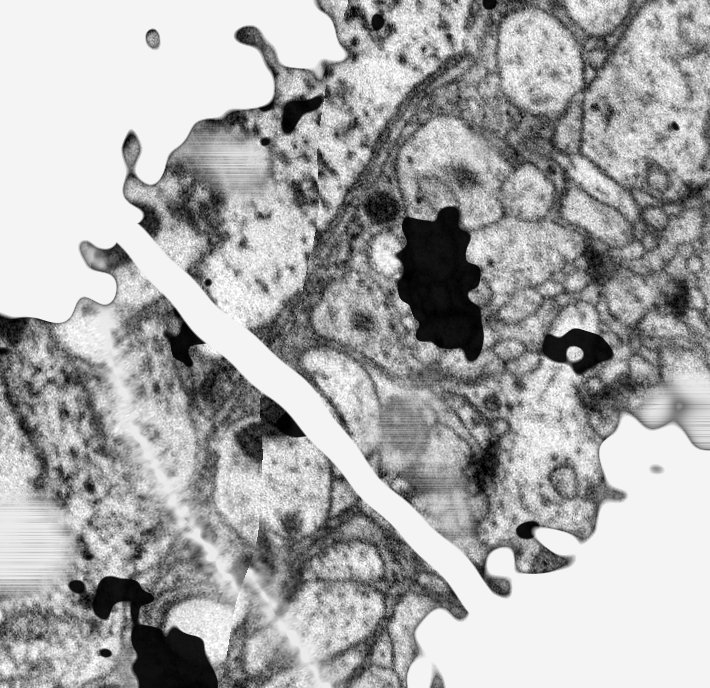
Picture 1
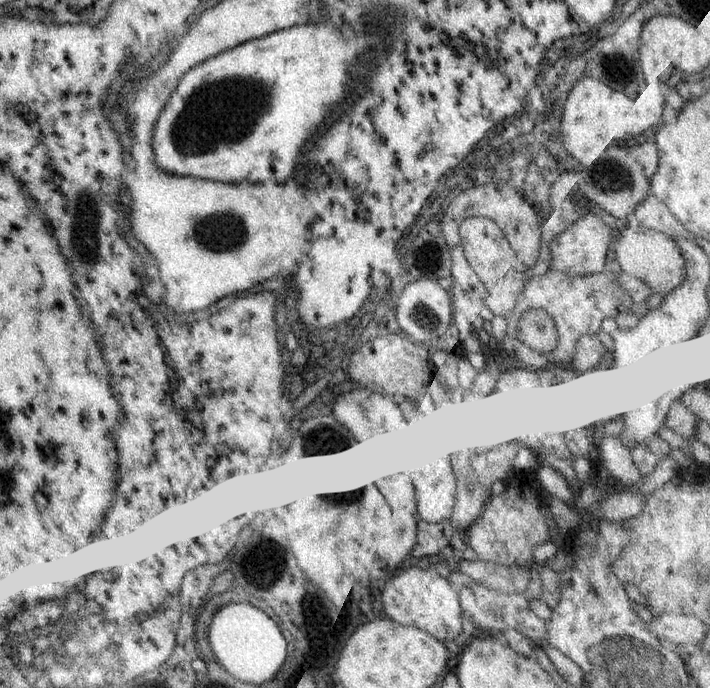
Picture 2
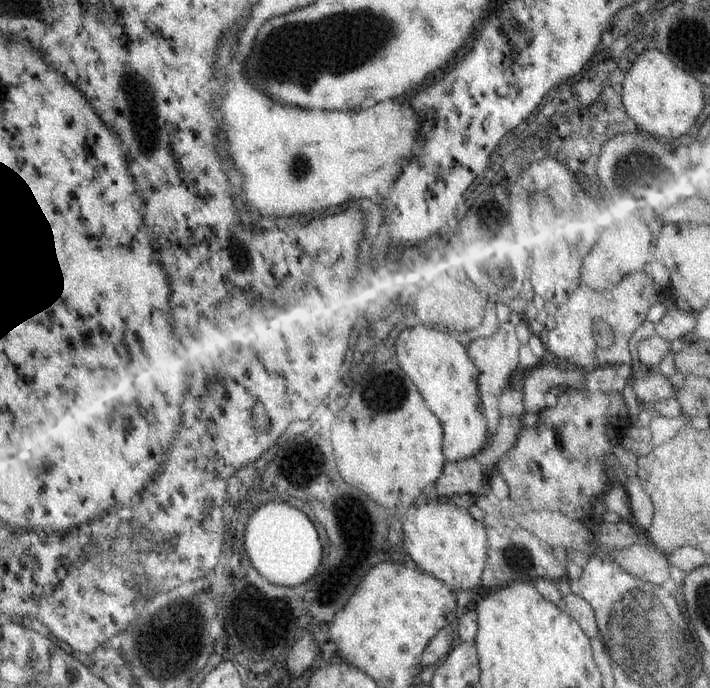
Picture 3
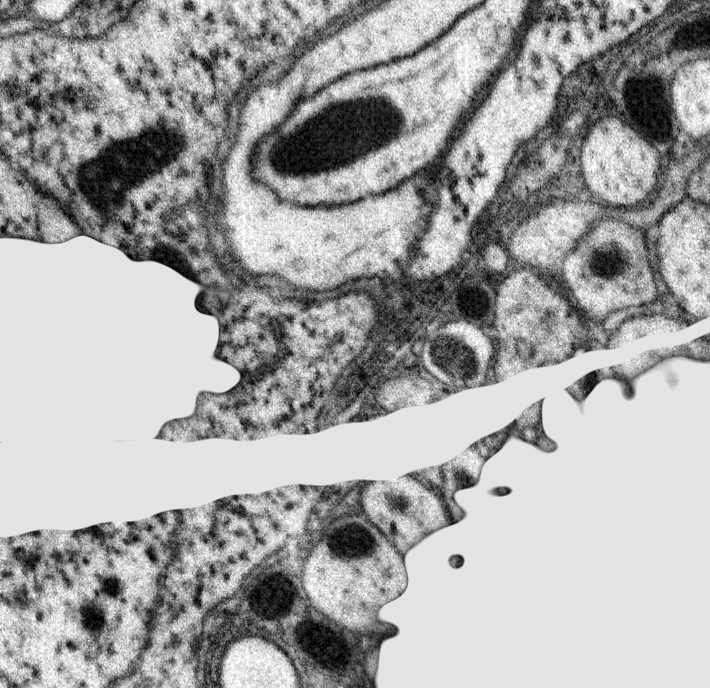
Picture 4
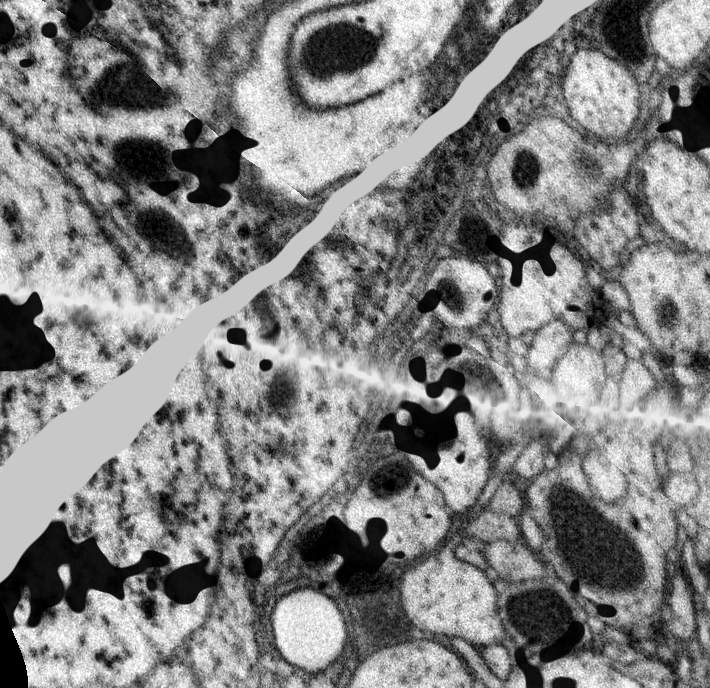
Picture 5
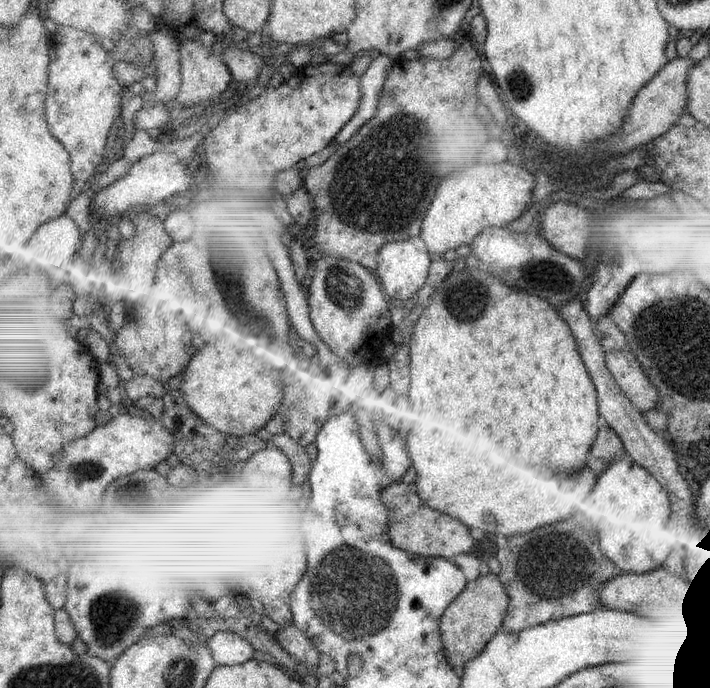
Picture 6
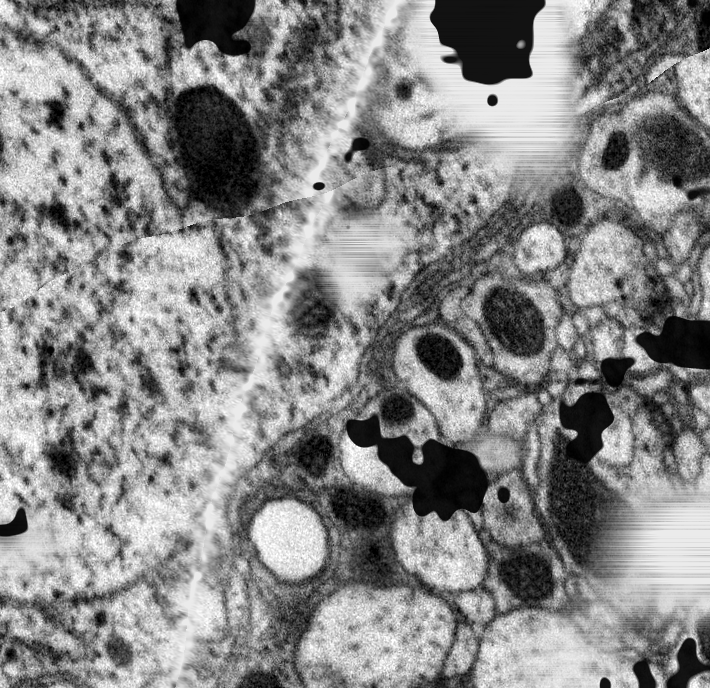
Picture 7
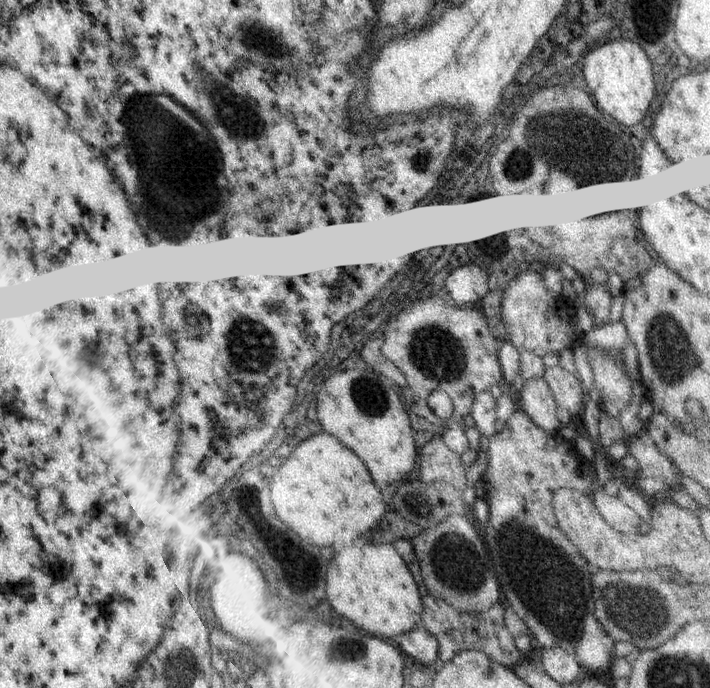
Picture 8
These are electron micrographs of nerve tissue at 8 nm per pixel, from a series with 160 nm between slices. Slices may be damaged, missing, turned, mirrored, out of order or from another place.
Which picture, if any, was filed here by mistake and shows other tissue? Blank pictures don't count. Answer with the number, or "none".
6

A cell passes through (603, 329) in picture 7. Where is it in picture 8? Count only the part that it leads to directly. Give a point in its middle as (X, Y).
(535, 399)

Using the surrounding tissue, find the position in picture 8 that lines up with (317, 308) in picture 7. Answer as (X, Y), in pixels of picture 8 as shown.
(242, 360)

